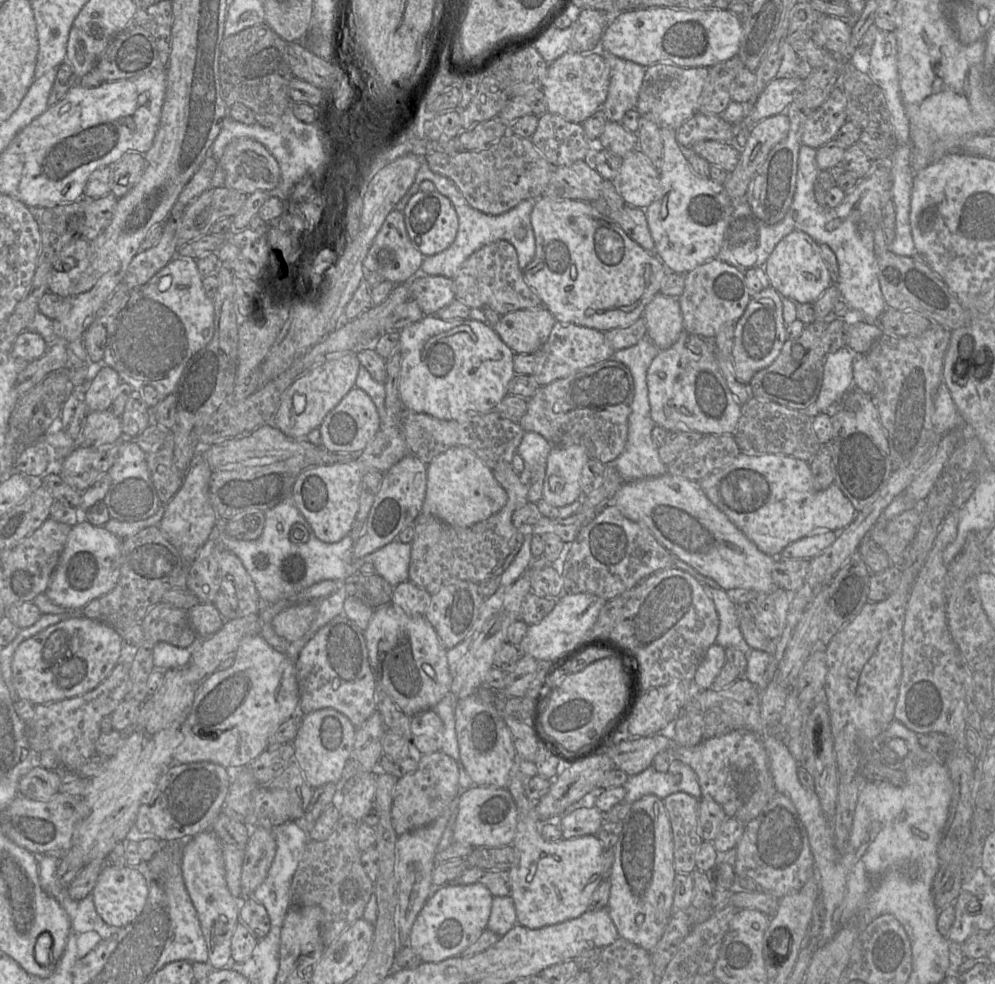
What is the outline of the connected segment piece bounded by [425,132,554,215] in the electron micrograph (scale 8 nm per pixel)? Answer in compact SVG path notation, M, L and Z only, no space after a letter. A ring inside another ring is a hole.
M511 132L489 148L481 151L457 151L455 154L428 151L425 160L433 172L453 181L473 208L489 215L500 215L526 199L540 198L546 190L554 171L554 167L535 148L531 138L522 138Z

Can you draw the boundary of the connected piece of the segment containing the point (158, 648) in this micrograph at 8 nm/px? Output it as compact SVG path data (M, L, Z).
M197 637L187 647L177 647L168 642L160 641L153 648L153 663L155 669L168 670L184 668L190 661L194 651L200 648L204 638Z

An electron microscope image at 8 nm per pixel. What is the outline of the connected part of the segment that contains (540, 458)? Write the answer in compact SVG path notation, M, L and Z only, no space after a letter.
M525 432L517 454L525 462L520 473L521 482L528 487L528 501L537 503L543 498L544 479L547 472L548 456L553 445L536 432Z

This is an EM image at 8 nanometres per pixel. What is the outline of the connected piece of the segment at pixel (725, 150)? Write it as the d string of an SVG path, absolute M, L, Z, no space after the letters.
M705 140L694 143L691 150L710 165L716 165L730 173L739 161L741 148L737 148L733 144Z

